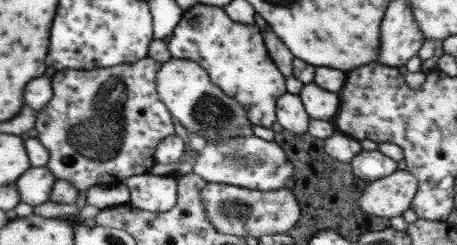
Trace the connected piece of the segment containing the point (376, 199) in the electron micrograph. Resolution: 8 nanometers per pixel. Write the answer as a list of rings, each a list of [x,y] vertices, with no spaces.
[[[406,169],[397,170],[387,177],[370,183],[360,196],[358,204],[366,214],[394,218],[410,205],[418,189],[418,180]]]

